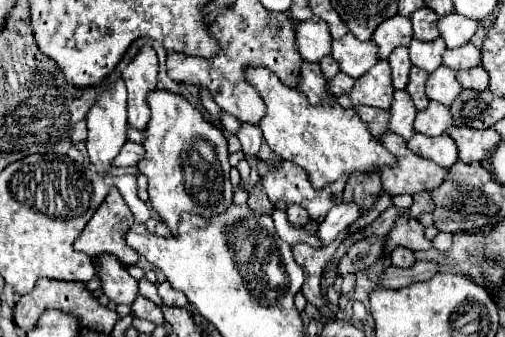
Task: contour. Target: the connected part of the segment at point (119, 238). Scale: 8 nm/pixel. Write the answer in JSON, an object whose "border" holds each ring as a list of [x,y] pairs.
{"border":[[[112,187],[112,189],[108,191],[104,203],[96,209],[96,213],[92,215],[92,219],[88,221],[88,225],[84,227],[84,231],[80,233],[80,237],[74,241],[74,249],[76,249],[76,251],[82,251],[82,253],[86,253],[86,255],[90,255],[90,257],[96,257],[96,255],[100,255],[100,253],[110,253],[110,255],[114,255],[122,265],[130,267],[130,265],[134,265],[134,263],[140,259],[140,255],[136,255],[136,251],[132,251],[132,247],[128,247],[126,241],[124,241],[126,229],[128,229],[132,223],[134,223],[134,217],[132,217],[132,213],[130,213],[128,205],[124,203],[120,191],[118,191],[116,187]]]}

